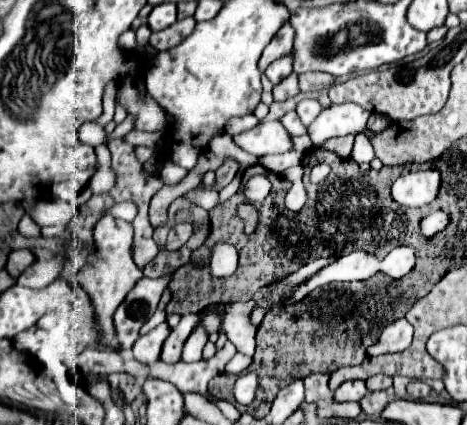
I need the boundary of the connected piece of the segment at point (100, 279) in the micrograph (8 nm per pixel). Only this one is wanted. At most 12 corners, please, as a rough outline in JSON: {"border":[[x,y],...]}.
{"border":[[113,216],[93,226],[95,254],[75,274],[97,306],[101,340],[113,312],[143,278],[131,258],[133,226]]}

